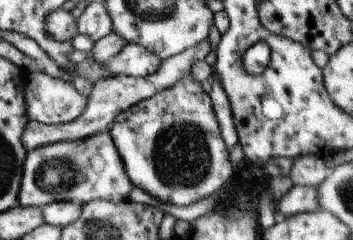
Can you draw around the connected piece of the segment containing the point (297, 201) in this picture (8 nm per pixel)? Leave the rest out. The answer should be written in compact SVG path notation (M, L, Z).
M294 185L289 193L286 193L279 203L277 203L276 211L278 218L291 217L298 213L309 213L319 207L317 203L317 186L301 187Z

